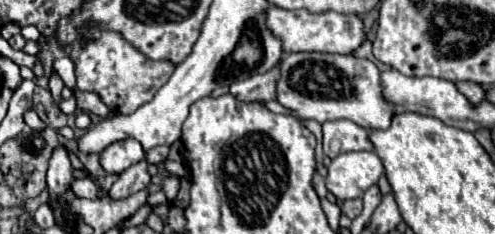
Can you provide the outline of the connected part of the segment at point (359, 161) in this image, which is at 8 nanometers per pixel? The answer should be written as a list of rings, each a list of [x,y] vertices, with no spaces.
[[[345,152],[329,166],[327,190],[341,202],[361,198],[367,188],[377,184],[381,174],[383,162],[375,152]]]

